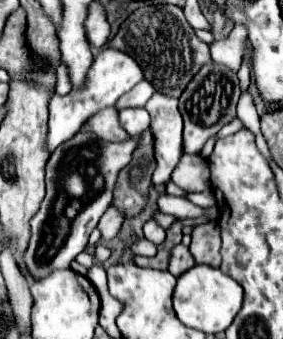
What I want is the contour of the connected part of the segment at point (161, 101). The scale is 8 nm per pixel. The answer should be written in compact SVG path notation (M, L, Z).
M154 93L146 103L146 111L152 117L150 131L154 135L156 155L152 185L164 185L170 181L170 175L182 157L182 115L178 111L178 99Z

